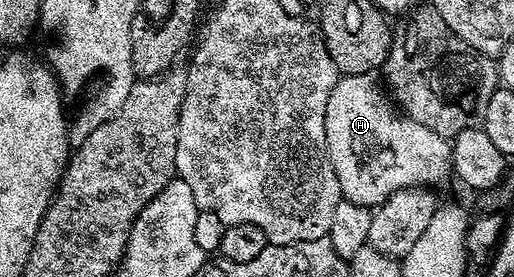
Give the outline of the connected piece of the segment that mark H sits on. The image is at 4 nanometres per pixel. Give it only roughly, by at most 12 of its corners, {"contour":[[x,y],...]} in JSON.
{"contour":[[372,75],[326,101],[330,165],[347,202],[440,189],[452,144]]}

